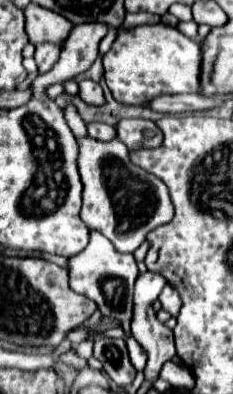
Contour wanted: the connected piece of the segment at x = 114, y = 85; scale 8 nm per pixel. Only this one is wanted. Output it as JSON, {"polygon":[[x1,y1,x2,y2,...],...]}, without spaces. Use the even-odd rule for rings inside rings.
{"polygon":[[141,25,131,31,119,29,111,49,103,55,105,81,115,101,123,105,147,107,159,95,199,93,201,47,169,25]]}

